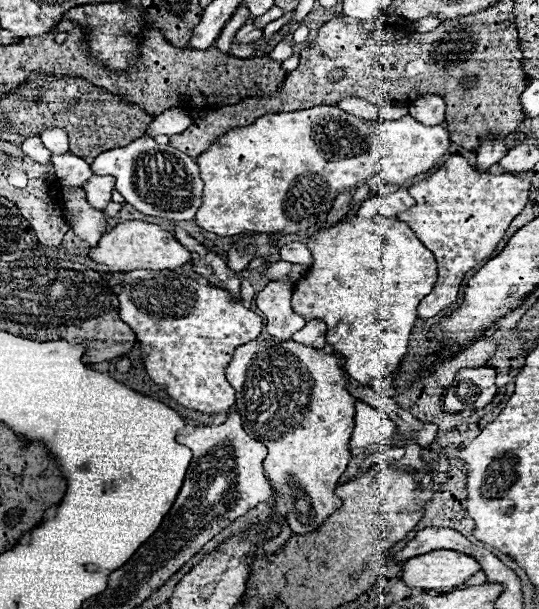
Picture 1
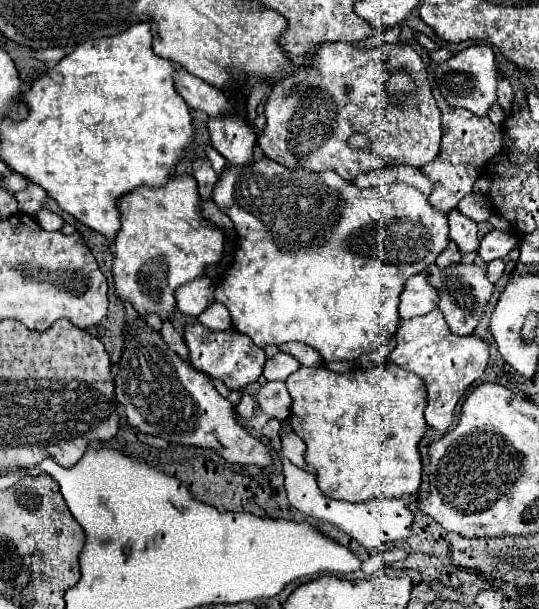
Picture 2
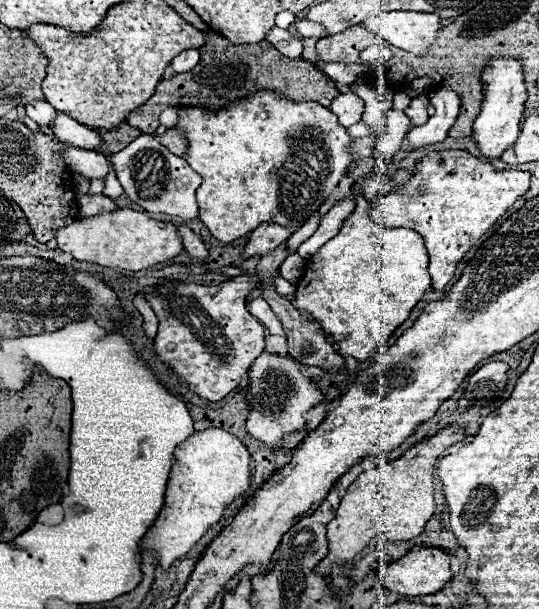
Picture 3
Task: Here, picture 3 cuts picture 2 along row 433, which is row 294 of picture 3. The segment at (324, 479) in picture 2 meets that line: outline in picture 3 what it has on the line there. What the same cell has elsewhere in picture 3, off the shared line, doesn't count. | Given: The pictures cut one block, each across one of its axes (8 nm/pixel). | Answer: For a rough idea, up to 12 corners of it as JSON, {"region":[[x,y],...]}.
{"region":[[356,210],[292,306],[368,362],[430,288],[424,238]]}

